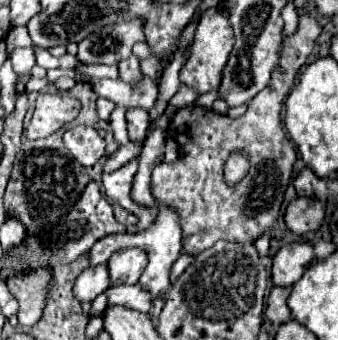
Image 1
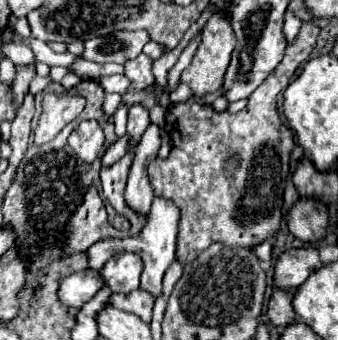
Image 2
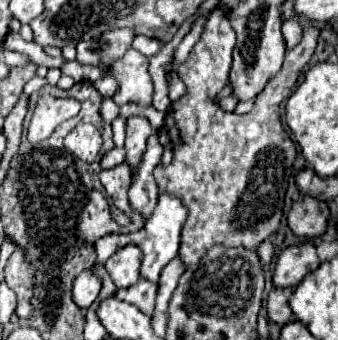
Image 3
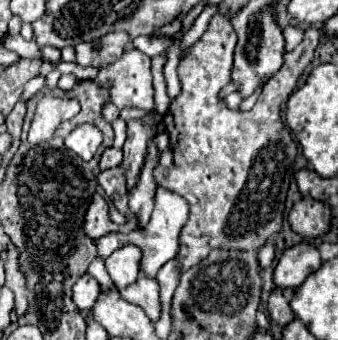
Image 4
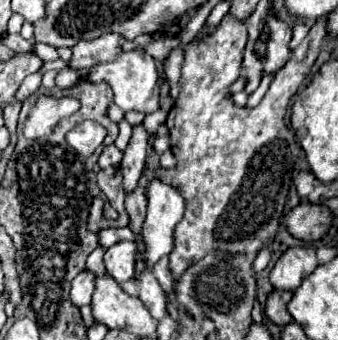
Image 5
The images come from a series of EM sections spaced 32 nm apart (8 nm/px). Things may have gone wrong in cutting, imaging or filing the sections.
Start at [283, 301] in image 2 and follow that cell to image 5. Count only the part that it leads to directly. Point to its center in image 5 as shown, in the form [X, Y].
[276, 308]

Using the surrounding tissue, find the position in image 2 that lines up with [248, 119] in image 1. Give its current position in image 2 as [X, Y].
[244, 114]

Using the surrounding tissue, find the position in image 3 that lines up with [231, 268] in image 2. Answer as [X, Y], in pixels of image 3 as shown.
[235, 265]

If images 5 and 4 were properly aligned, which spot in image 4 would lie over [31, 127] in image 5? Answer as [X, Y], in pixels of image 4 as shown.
[35, 132]

